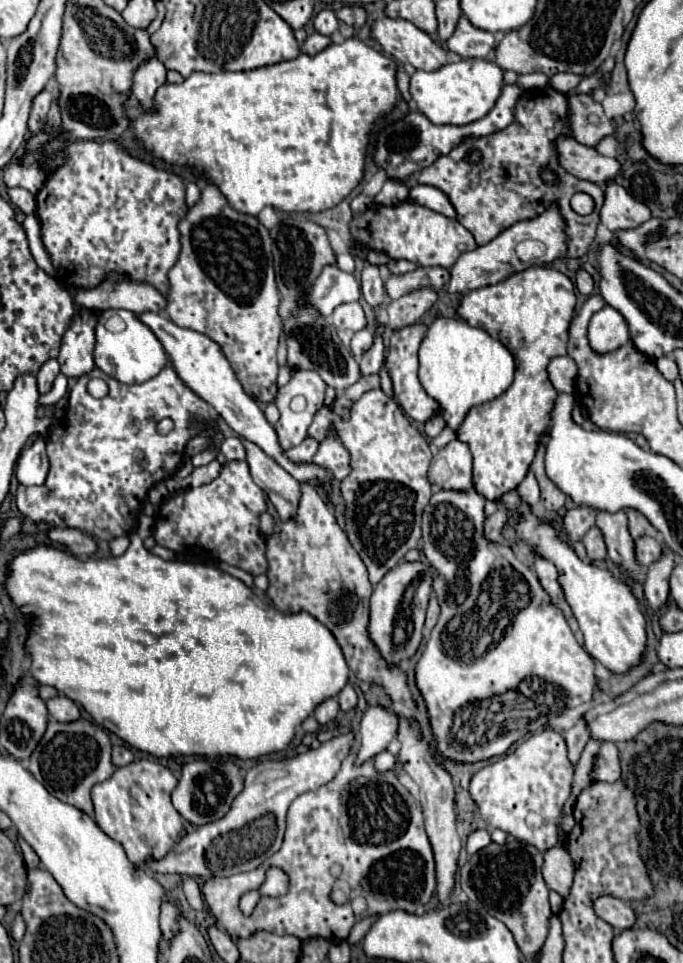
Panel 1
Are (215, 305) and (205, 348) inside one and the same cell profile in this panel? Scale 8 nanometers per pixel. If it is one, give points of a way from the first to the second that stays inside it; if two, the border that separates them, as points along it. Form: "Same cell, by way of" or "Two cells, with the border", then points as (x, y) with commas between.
Two cells, with the border (182, 327), (201, 332), (214, 340), (214, 342), (217, 342), (224, 356), (230, 362)

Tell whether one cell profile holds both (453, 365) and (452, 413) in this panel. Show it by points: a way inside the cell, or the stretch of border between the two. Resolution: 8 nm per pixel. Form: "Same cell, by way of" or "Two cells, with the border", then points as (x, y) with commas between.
Same cell, by way of (462, 388)

